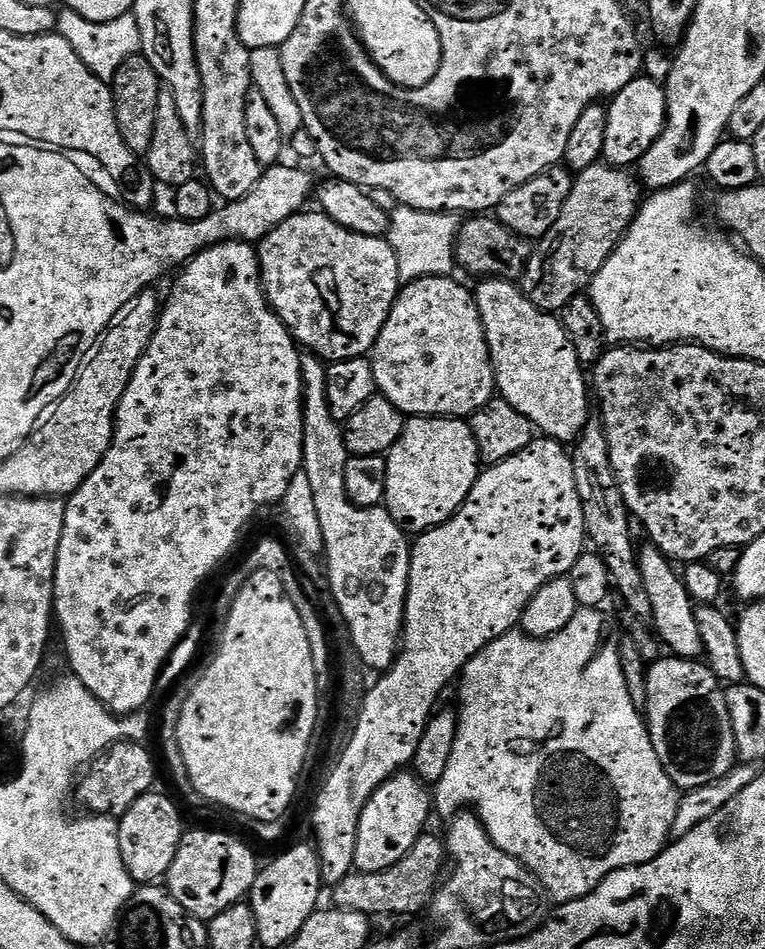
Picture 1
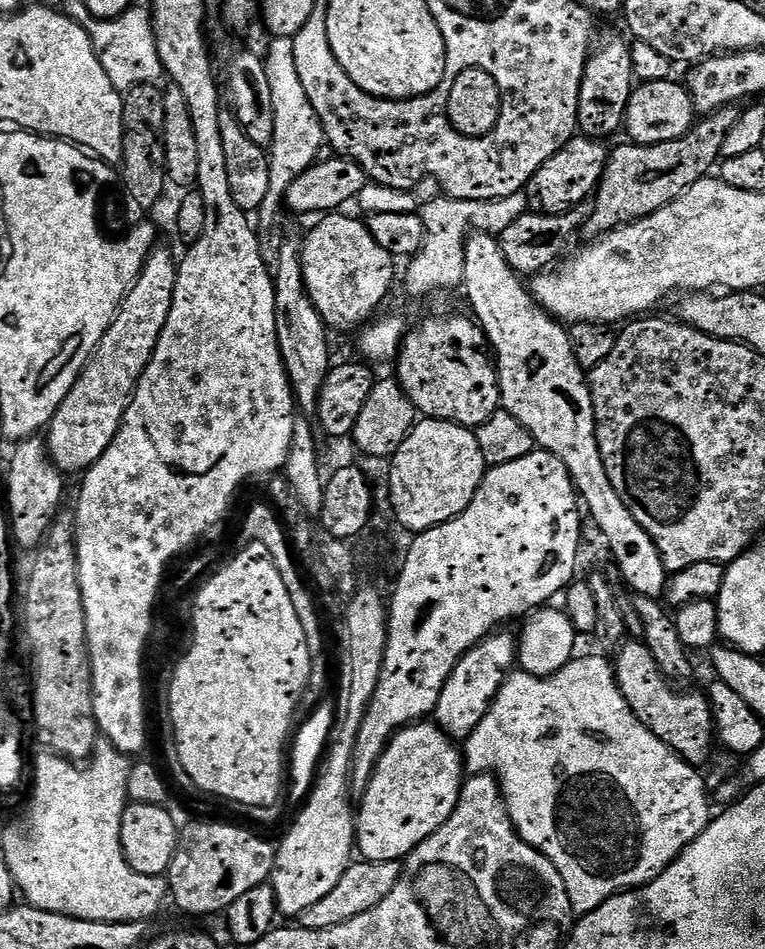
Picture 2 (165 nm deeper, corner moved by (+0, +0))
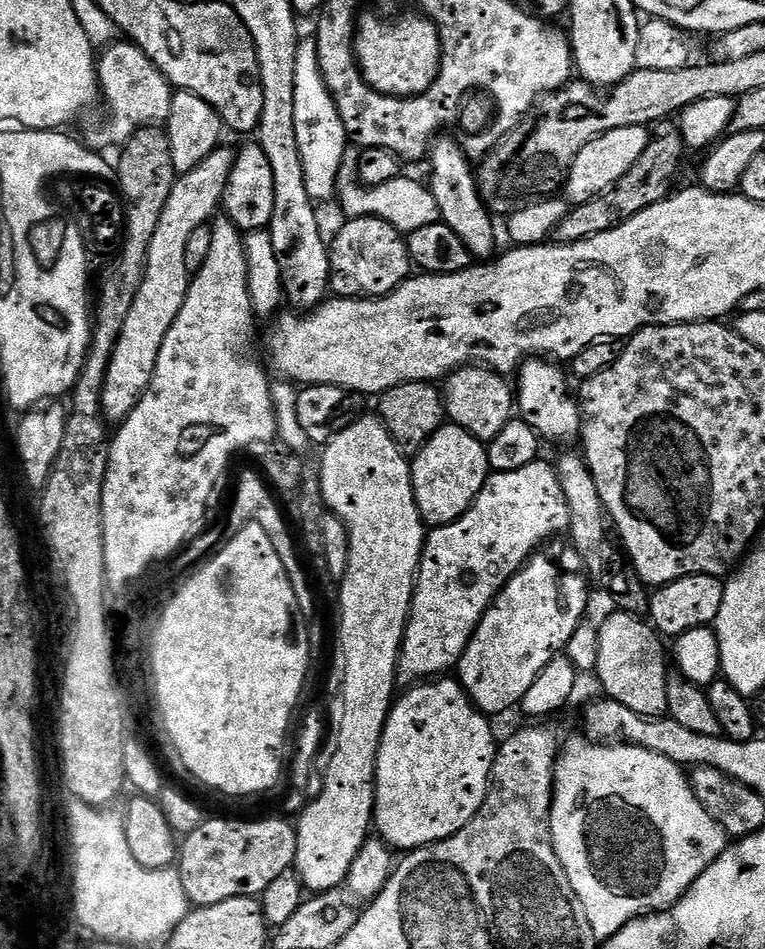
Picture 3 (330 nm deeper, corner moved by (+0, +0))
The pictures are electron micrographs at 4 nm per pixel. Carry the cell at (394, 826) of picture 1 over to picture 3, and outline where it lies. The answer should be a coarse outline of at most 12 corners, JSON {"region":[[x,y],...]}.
{"region":[[459,679],[409,687],[376,755],[375,835],[445,840],[498,739]]}

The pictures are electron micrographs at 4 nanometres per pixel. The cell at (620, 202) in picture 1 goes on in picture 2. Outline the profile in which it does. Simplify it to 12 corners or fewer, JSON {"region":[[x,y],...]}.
{"region":[[741,109],[677,140],[613,147],[586,216],[599,238],[677,200],[717,167]]}

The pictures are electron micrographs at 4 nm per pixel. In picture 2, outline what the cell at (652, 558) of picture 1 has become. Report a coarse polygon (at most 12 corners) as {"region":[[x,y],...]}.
{"region":[[491,232],[462,292],[494,349],[503,411],[566,466],[633,593],[670,573],[614,490],[565,325]]}

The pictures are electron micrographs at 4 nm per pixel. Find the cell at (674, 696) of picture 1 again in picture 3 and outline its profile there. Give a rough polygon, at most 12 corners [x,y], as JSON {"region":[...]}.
{"region":[[619,610],[598,624],[594,673],[607,699],[668,711],[665,641]]}

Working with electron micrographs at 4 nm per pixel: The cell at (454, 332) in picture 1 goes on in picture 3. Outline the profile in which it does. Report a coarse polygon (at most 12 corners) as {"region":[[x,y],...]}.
{"region":[[483,366],[442,384],[447,419],[492,440],[514,416],[514,388]]}

